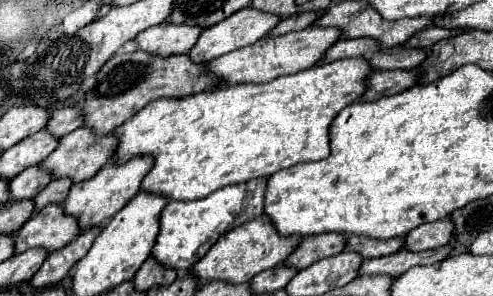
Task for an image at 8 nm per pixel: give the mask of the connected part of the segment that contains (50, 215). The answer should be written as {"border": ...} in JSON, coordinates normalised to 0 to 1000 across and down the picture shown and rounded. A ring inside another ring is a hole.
{"border":[[[105,689],[69,723],[32,791],[32,851],[81,831],[93,845],[118,845],[166,791],[150,730],[130,716],[126,689]]]}

